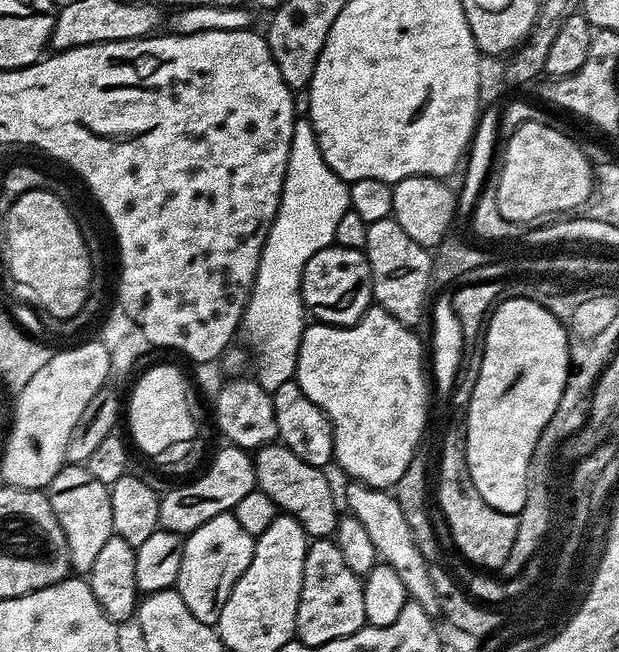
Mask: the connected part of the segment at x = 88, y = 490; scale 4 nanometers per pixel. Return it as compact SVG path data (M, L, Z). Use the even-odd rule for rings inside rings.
M68 464L61 468L60 473L47 486L46 495L54 510L54 518L58 518L62 534L66 534L73 573L87 574L90 566L94 566L94 558L102 550L103 544L114 534L108 490L109 485L98 482L98 478L94 478L86 466L78 464Z

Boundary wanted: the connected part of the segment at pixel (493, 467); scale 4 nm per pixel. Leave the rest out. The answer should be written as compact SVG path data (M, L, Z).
M518 296L501 299L491 309L482 332L483 340L484 353L480 352L478 356L480 369L466 411L464 449L474 490L478 490L478 494L482 494L494 510L516 516L524 508L528 497L530 458L534 454L534 446L546 422L550 422L554 410L558 410L562 390L568 381L568 369L572 362L568 353L568 332L564 323L554 318L546 306L529 297Z

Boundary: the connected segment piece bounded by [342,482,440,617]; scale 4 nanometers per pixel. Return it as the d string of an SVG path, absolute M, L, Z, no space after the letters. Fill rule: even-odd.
M349 483L349 488L342 492L342 500L348 503L347 511L362 526L366 526L368 537L374 541L374 550L383 563L398 574L402 586L406 586L409 600L418 602L426 614L435 617L440 611L439 598L436 597L431 572L434 569L430 561L418 550L418 542L414 542L414 534L410 534L410 525L402 514L402 506L398 506L395 495L382 488L371 488L365 484Z

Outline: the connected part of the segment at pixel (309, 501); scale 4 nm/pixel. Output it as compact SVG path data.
M279 442L255 449L252 465L256 471L256 488L267 494L283 515L293 516L309 537L328 538L335 533L338 496L332 493L332 484L327 476L329 473L325 469L310 466L310 462L302 462L294 450Z

